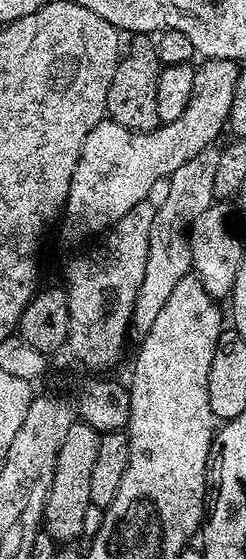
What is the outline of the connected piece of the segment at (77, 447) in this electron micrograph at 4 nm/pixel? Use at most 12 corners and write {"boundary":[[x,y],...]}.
{"boundary":[[81,420],[57,451],[42,528],[83,537],[100,434]]}

